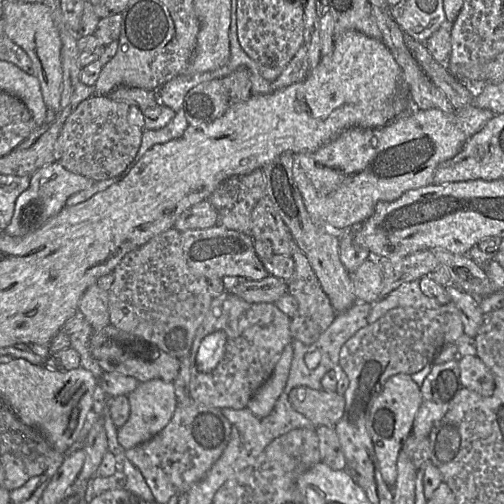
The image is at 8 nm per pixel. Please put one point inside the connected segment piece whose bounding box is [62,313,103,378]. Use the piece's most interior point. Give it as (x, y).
(79, 331)

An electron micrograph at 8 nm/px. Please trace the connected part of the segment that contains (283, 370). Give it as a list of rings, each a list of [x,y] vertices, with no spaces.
[[[288,344],[275,365],[272,375],[249,400],[246,408],[256,417],[263,418],[272,411],[285,387],[291,367],[292,354],[292,346]]]

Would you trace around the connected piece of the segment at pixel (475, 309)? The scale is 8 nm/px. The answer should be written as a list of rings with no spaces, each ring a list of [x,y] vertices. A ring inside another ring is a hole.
[[[446,286],[450,297],[449,303],[458,309],[464,326],[464,333],[474,338],[482,324],[484,315],[479,306],[479,299],[453,286]]]

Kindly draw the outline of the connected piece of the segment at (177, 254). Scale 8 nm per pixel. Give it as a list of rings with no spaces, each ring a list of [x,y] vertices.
[[[173,227],[155,236],[140,248],[128,253],[112,274],[114,281],[108,290],[109,324],[155,344],[159,349],[179,360],[190,356],[197,329],[213,297],[208,290],[208,280],[194,274],[187,265],[181,246],[181,232]]]

